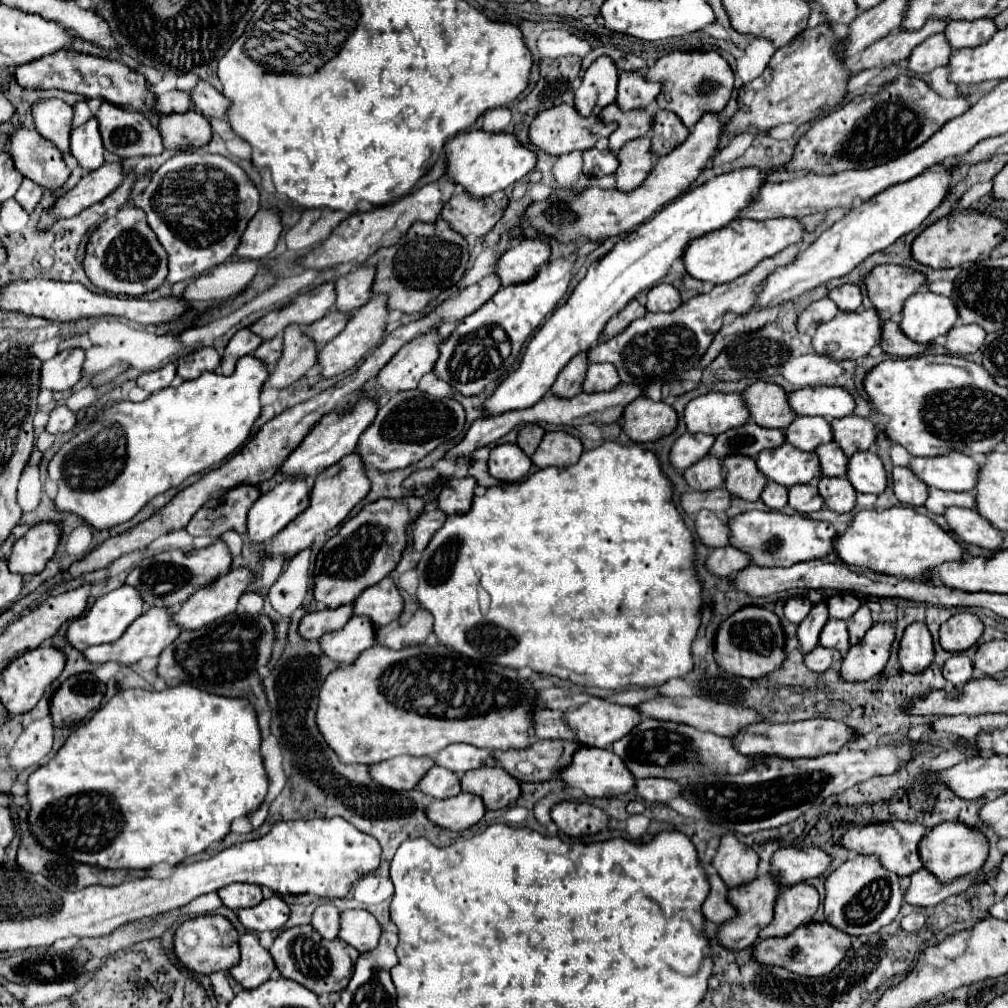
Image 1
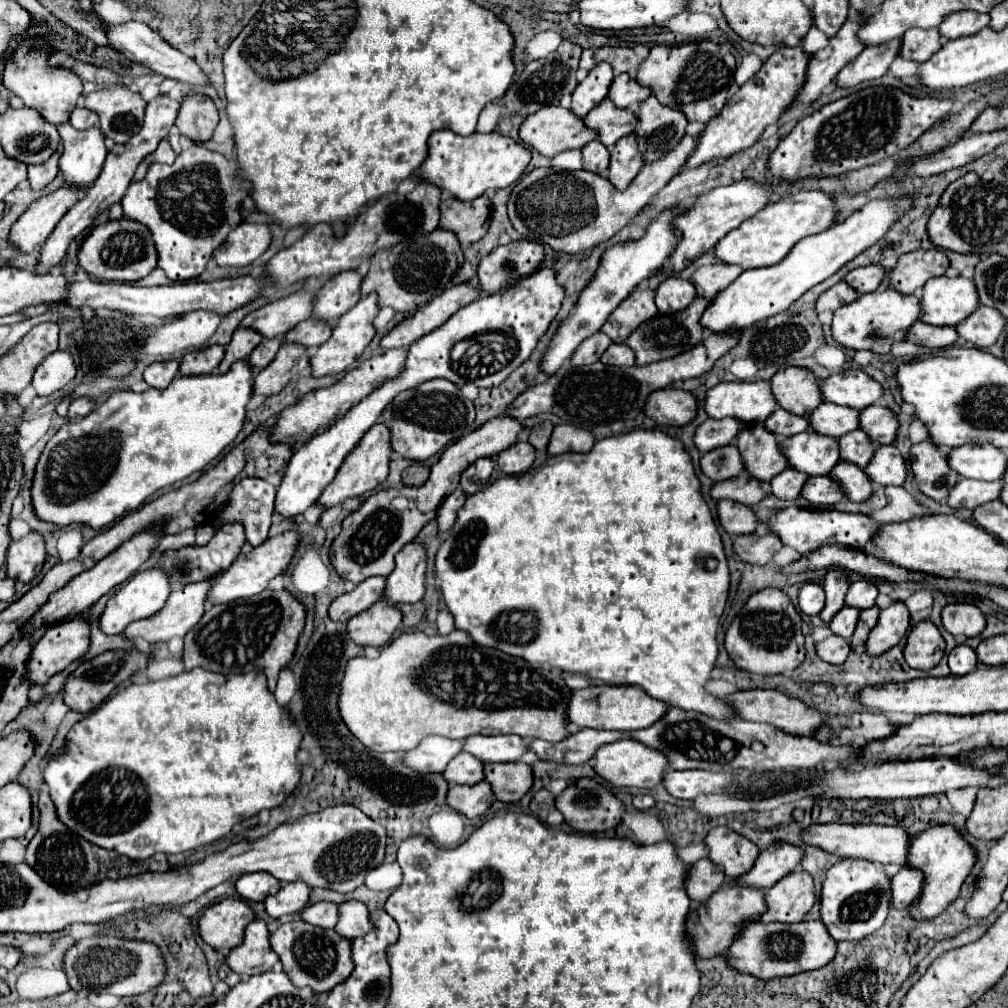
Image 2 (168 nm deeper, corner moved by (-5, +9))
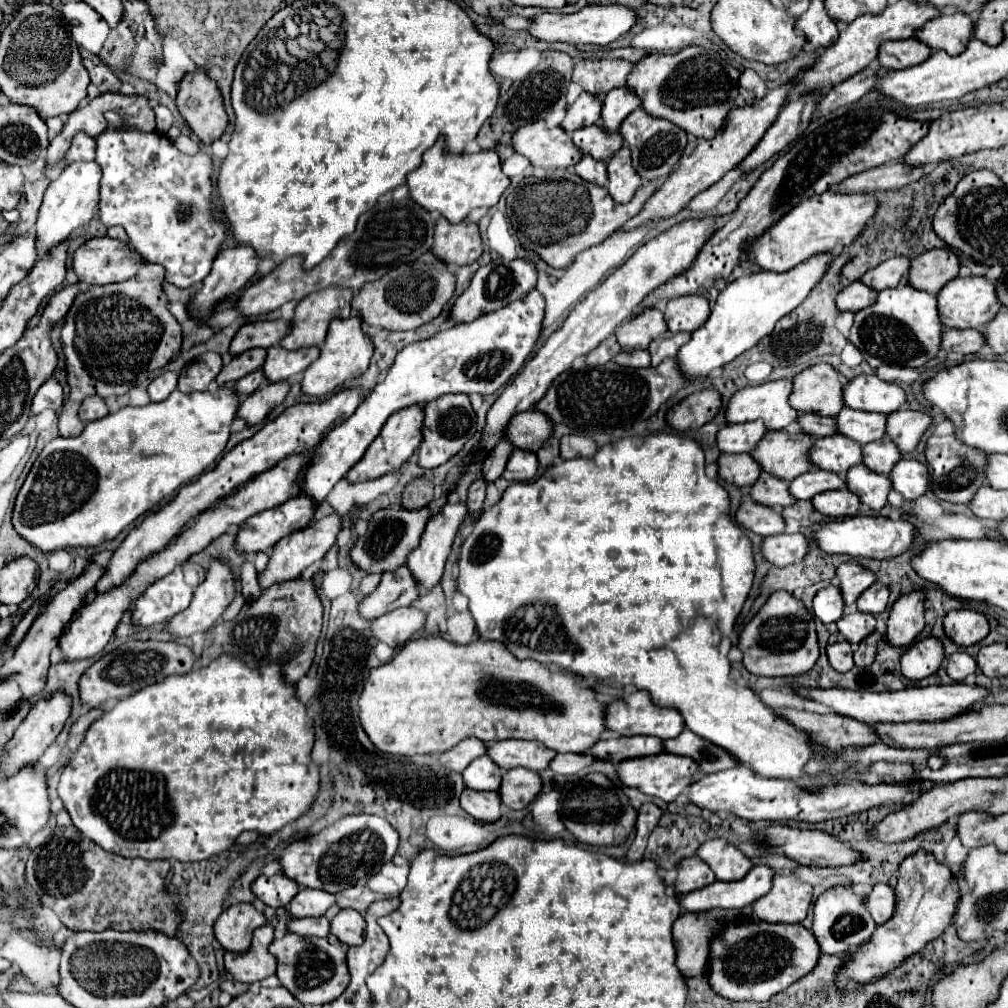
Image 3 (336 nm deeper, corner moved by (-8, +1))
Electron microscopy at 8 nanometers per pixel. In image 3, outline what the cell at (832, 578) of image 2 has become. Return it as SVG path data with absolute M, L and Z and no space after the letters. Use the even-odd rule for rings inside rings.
M857 561L841 563L837 569L837 577L841 579L841 591L845 603L855 603L857 597L875 583L875 573L867 567L863 567Z

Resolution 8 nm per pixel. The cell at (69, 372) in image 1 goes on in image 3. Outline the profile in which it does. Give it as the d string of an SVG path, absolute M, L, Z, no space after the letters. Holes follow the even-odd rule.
M51 377L51 379L45 381L45 383L39 387L39 391L35 393L31 411L33 411L35 415L39 415L39 413L45 411L45 409L61 411L61 405L63 405L63 389L61 389L61 385L57 383L57 379Z

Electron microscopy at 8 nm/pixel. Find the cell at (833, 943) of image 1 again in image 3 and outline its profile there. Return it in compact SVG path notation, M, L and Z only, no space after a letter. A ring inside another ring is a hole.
M729 921L709 941L707 979L711 989L727 1001L767 1001L801 979L819 959L817 941L803 925L767 921Z

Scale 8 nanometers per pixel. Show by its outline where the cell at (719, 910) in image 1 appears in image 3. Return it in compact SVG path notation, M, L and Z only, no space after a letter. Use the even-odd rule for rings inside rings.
M687 857L677 863L677 879L675 879L677 893L689 893L705 885L711 885L713 881L715 881L713 871L699 857Z

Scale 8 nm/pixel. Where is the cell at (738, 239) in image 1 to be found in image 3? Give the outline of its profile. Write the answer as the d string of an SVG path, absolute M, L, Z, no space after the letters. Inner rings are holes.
M825 191L817 197L809 197L809 201L803 201L797 209L791 209L777 225L773 225L773 229L761 237L761 243L755 241L749 247L749 259L767 271L789 271L813 255L841 251L865 231L865 227L873 221L877 207L879 203L873 193L841 195Z

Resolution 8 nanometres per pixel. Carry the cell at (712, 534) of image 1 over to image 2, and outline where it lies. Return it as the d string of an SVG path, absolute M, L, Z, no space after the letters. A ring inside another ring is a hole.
M720 499L716 511L718 511L718 521L728 535L744 535L756 531L758 517L750 511L750 507L736 501Z

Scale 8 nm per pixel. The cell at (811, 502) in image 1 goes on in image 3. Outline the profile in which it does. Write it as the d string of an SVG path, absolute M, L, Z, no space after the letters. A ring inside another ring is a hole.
M849 489L825 491L813 497L813 507L829 517L853 517L859 513L859 505L861 505L859 497Z

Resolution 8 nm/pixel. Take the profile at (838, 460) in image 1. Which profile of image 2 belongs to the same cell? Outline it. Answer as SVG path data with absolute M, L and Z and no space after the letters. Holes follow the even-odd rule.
M860 429L838 437L838 447L840 447L842 461L850 461L862 469L868 465L872 453L874 453L874 445L868 441L866 433Z

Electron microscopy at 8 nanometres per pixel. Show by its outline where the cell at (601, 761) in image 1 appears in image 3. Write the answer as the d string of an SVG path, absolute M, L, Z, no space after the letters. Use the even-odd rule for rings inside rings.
M657 753L657 755L647 755L647 757L635 757L635 759L625 759L619 763L619 779L621 783L625 783L627 787L637 787L641 793L651 795L651 797L659 797L663 801L675 801L681 791L691 783L691 775L695 775L699 771L697 761L693 761L691 757L681 757L681 755L673 755L673 753Z

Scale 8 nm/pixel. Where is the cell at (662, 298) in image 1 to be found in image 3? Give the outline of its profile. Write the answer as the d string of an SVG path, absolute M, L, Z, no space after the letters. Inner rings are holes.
M687 295L687 297L677 297L667 303L665 307L665 321L669 331L679 333L687 331L693 333L705 321L709 319L711 307L709 301L703 295Z

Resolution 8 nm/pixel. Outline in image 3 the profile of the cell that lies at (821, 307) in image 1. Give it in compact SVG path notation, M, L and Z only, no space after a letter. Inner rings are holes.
M853 281L849 287L845 287L837 295L837 307L841 311L855 311L857 313L857 311L873 305L873 301L877 301L877 295L879 295L879 291L871 289L863 281Z

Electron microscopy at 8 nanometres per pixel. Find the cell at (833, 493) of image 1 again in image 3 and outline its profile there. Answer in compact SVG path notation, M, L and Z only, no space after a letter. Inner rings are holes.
M855 465L853 469L849 469L845 485L849 491L861 497L861 503L869 505L875 511L879 511L887 503L887 495L893 489L887 475L877 475L865 465Z

